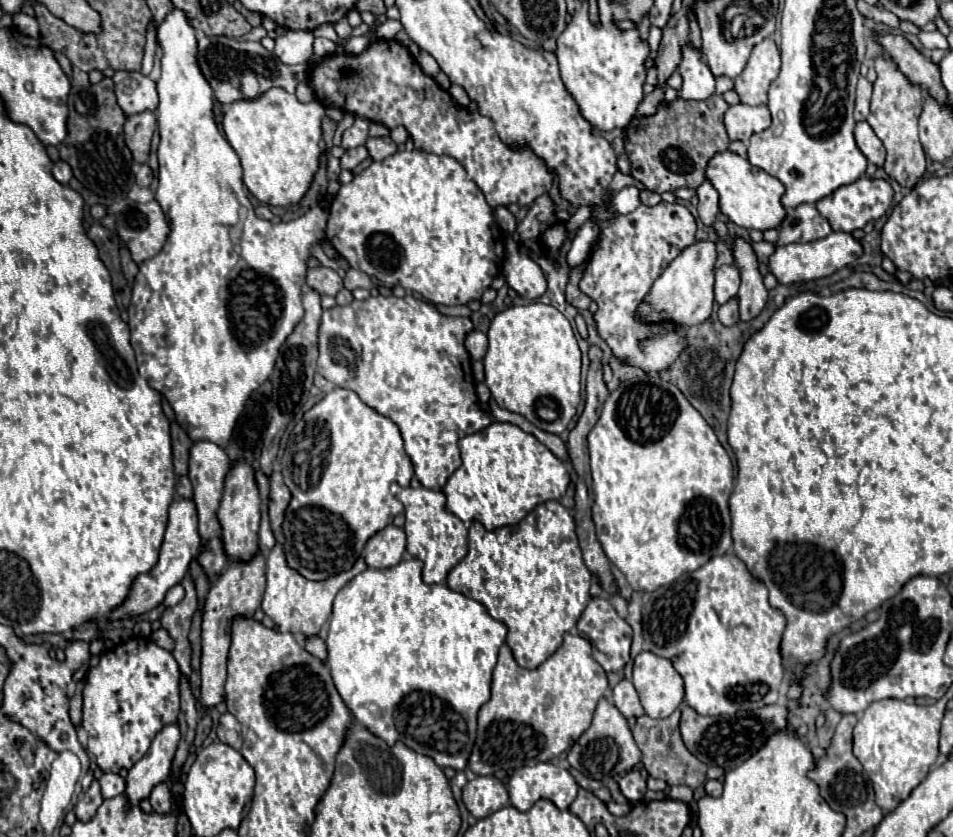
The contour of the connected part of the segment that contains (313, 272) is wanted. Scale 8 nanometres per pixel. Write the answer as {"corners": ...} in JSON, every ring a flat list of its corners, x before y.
{"corners":[[311,267,306,274,306,284,319,295,335,297,343,289,343,279,329,267]]}

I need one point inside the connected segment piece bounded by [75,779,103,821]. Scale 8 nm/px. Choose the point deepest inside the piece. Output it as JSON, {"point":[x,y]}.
{"point":[87,806]}

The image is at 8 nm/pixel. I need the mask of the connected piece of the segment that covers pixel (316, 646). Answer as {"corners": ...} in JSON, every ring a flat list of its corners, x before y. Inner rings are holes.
{"corners":[[307,637,305,639,305,651,311,653,313,657,325,661,327,659,327,647,325,647,325,641,321,637]]}

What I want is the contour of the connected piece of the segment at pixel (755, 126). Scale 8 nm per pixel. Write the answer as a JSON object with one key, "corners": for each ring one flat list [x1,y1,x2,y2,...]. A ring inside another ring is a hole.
{"corners":[[737,103,737,105,729,105,723,121,725,121,725,129,731,141,733,139,749,141,753,133,761,133,763,129,771,125,771,113,767,105,751,107,745,103]]}

